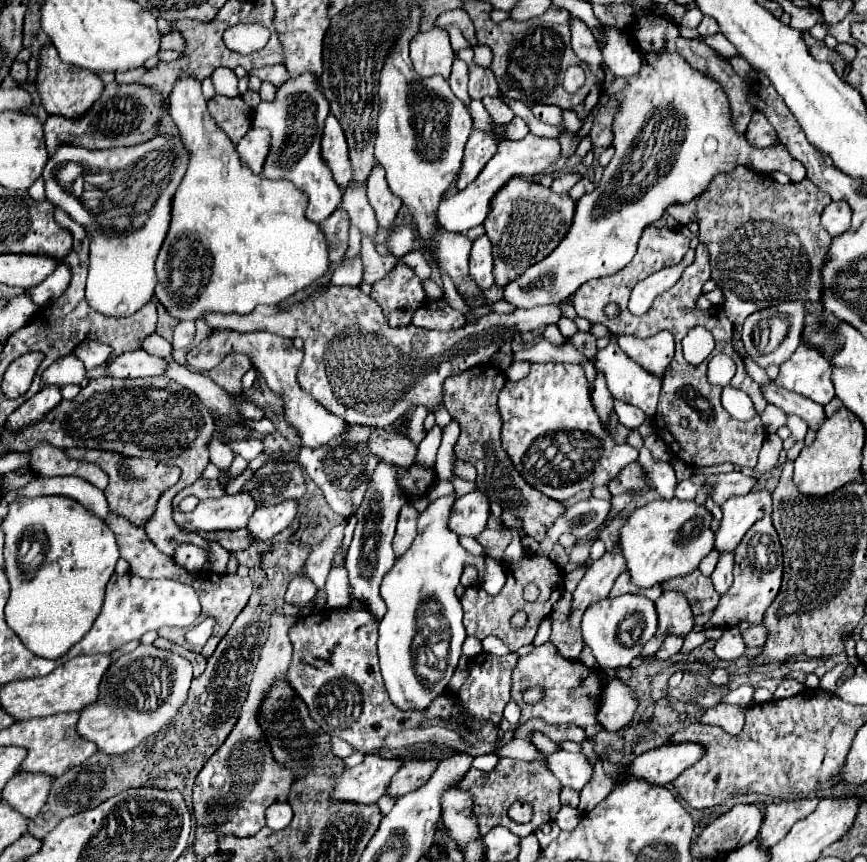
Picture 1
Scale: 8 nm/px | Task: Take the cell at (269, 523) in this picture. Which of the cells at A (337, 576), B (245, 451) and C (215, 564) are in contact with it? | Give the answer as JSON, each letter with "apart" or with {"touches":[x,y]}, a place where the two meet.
{"A":"apart","B":"apart","C":"apart"}

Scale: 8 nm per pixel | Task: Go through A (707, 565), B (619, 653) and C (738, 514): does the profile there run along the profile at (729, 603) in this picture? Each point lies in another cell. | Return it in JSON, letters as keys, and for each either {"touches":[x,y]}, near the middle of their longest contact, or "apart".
{"A":"apart","B":"apart","C":{"touches":[750,528]}}

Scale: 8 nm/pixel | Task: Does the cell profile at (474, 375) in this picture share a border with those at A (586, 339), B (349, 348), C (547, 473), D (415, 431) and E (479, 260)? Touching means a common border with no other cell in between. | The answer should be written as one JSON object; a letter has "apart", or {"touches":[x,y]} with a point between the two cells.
{"A":"apart","B":{"touches":[458,373]},"C":{"touches":[510,459]},"D":"apart","E":"apart"}

